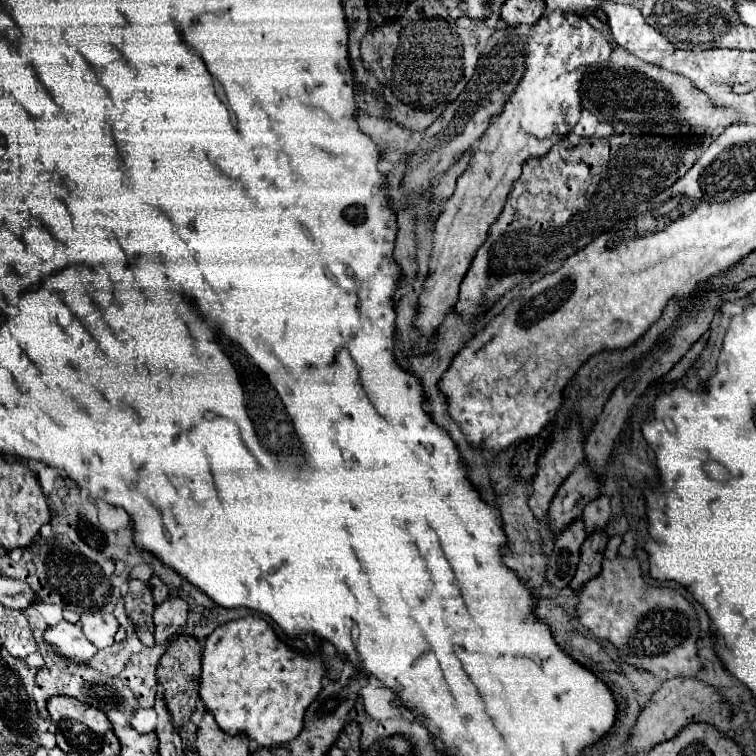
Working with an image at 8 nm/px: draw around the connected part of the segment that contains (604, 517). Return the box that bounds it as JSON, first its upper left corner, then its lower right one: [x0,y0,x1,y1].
[582,496,610,532]

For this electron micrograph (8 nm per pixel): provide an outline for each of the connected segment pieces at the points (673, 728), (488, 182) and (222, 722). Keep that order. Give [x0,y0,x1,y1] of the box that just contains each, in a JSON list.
[[628,676,732,754],[416,10,612,346],[200,616,324,748]]

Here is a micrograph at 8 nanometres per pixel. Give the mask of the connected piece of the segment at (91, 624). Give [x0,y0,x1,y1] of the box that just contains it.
[80,614,118,648]

